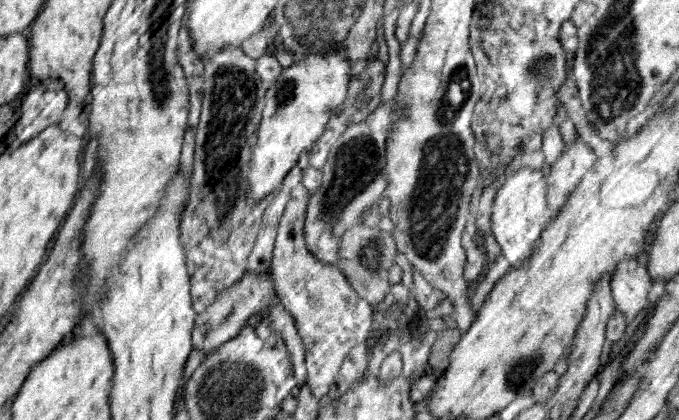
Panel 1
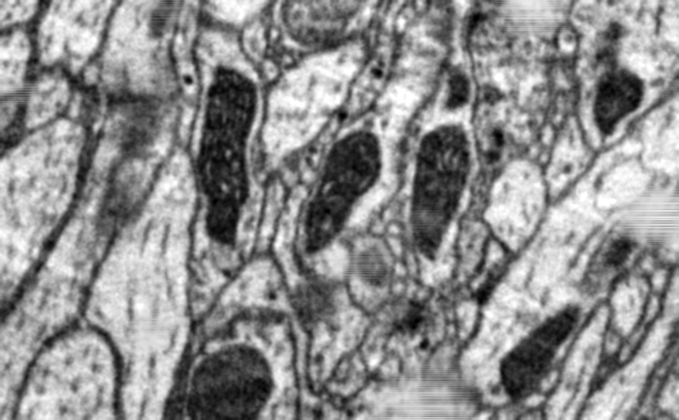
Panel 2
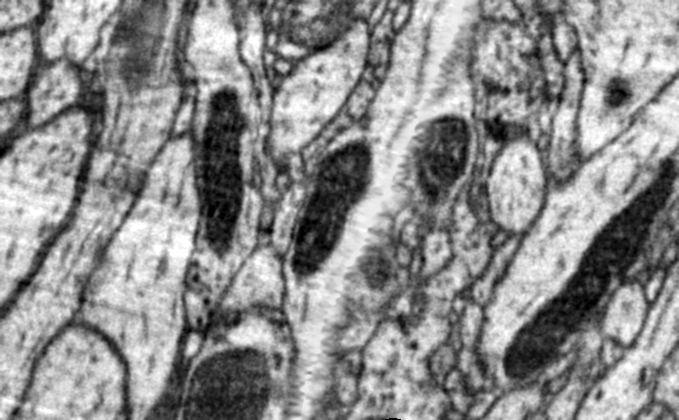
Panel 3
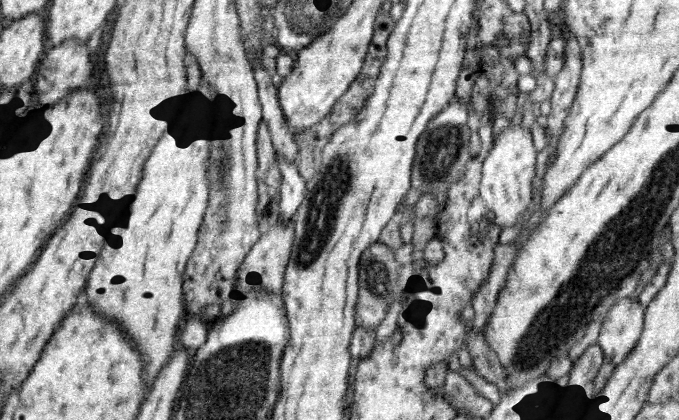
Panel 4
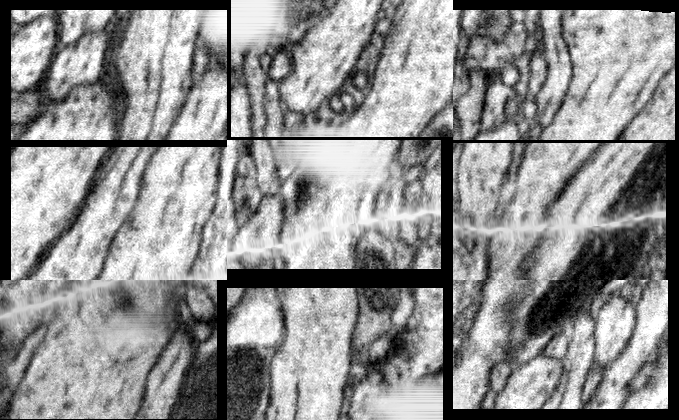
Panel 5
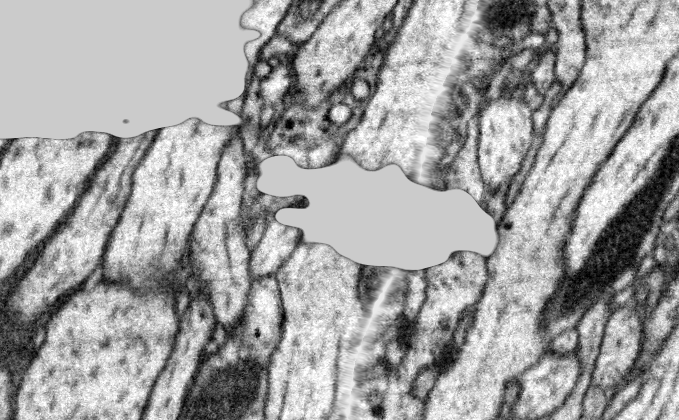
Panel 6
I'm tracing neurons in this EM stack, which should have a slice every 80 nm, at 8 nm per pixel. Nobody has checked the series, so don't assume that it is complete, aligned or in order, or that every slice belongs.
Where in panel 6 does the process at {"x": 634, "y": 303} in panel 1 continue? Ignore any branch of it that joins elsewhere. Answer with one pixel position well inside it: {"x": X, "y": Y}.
{"x": 621, "y": 346}

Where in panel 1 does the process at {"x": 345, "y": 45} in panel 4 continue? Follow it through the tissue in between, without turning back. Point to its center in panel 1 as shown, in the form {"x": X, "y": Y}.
{"x": 298, "y": 104}

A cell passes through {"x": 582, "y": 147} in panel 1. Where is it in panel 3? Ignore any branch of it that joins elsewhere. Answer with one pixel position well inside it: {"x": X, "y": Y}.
{"x": 563, "y": 161}

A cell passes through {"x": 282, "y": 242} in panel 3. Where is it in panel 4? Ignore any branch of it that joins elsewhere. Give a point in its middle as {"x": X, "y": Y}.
{"x": 293, "y": 186}

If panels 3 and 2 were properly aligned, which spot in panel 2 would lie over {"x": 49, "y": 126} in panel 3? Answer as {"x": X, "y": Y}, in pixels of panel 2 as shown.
{"x": 51, "y": 119}

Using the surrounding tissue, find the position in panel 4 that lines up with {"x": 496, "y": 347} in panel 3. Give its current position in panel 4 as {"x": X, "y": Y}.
{"x": 494, "y": 354}

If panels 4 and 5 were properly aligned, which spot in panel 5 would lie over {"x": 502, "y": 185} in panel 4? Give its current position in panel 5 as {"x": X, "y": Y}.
{"x": 482, "y": 189}

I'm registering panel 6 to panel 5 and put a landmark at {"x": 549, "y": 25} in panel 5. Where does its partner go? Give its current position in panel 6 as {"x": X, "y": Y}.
{"x": 562, "y": 7}

